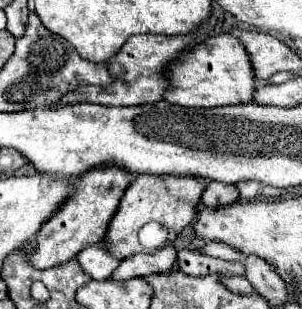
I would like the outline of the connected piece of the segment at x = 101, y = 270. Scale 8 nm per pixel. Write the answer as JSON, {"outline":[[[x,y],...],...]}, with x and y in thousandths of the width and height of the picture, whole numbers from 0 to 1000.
{"outline":[[[334,783],[295,796],[288,809],[268,809],[255,848],[275,867],[275,880],[295,887],[308,906],[354,906],[368,880],[394,861],[394,841],[381,841]]]}

